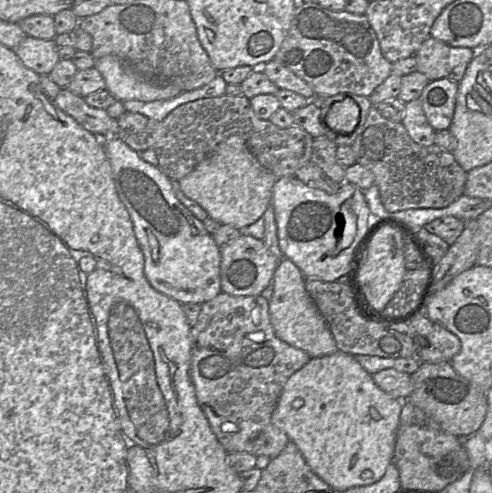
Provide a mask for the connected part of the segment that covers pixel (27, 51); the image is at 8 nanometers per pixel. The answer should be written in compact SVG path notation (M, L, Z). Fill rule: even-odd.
M26 35L13 50L24 66L39 75L48 75L60 60L54 40Z

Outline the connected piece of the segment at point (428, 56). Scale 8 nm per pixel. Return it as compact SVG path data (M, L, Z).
M429 37L412 56L417 59L417 71L426 75L430 81L448 78L460 82L476 52Z

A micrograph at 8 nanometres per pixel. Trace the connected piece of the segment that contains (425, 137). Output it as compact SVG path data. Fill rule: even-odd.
M420 99L405 104L402 124L415 143L421 146L435 144L436 131L427 120Z

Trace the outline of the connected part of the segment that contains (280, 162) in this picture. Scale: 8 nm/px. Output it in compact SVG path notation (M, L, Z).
M243 94L193 100L176 107L161 121L129 111L116 120L115 136L137 152L154 149L158 157L157 166L174 181L192 172L221 142L235 134L245 139L258 162L277 178L295 176L297 170L311 162L314 138L296 124L280 128L269 119L259 118L250 105L250 99Z

